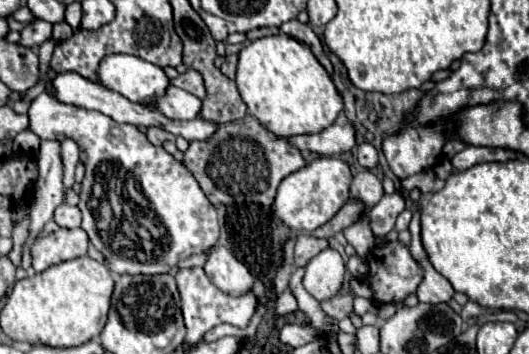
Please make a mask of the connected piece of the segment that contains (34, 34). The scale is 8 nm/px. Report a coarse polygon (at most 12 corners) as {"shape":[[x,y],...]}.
{"shape":[[35,21],[21,31],[21,45],[39,47],[51,39],[53,25]]}

